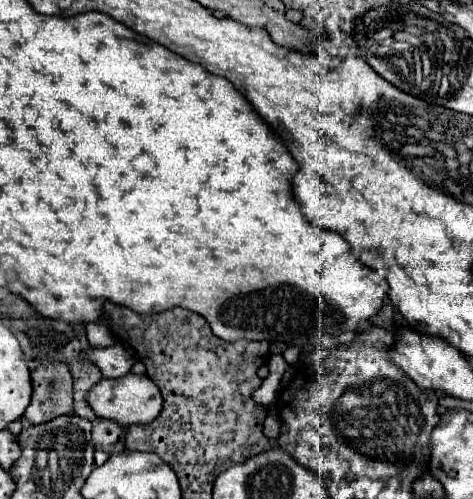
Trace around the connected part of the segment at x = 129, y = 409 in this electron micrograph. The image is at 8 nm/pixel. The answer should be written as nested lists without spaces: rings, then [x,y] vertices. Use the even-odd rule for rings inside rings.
[[[126,374],[114,380],[102,378],[90,392],[88,392],[88,402],[92,410],[96,412],[98,418],[110,418],[116,420],[120,426],[130,426],[130,424],[146,424],[152,422],[160,410],[162,410],[162,396],[156,384],[148,376],[138,376],[138,374]]]

